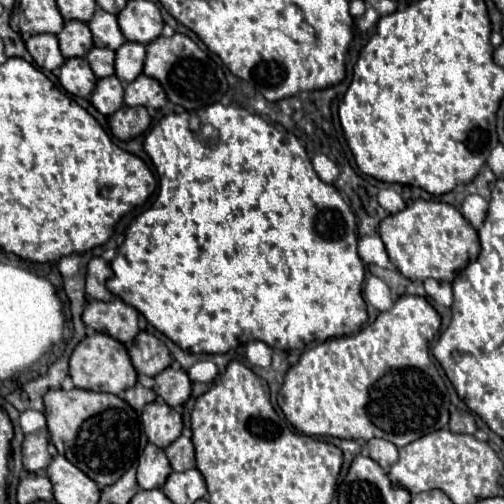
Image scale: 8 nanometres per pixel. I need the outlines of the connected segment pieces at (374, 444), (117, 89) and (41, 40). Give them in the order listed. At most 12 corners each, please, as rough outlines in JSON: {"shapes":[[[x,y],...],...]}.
{"shapes":[[[372,438],[368,454],[384,470],[398,460],[398,448]],[[116,76],[100,78],[90,102],[110,116],[122,106],[122,82]],[[36,34],[26,48],[42,70],[64,62],[54,34]]]}

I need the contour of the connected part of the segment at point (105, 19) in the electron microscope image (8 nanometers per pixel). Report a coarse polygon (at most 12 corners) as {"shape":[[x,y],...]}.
{"shape":[[98,8],[88,22],[94,46],[118,50],[116,16]]}

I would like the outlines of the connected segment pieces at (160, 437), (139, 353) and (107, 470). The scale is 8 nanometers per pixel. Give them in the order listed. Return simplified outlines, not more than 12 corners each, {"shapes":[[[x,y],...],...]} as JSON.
{"shapes":[[[164,402],[142,414],[148,440],[170,446],[182,432],[182,416]],[[140,332],[126,348],[138,374],[172,364],[166,344]],[[48,390],[58,454],[98,488],[138,458],[140,422],[118,396]]]}

